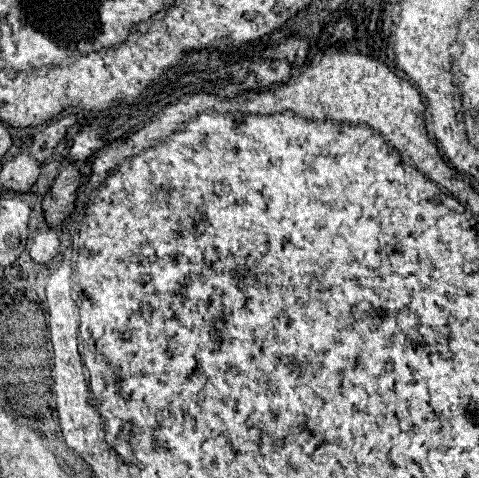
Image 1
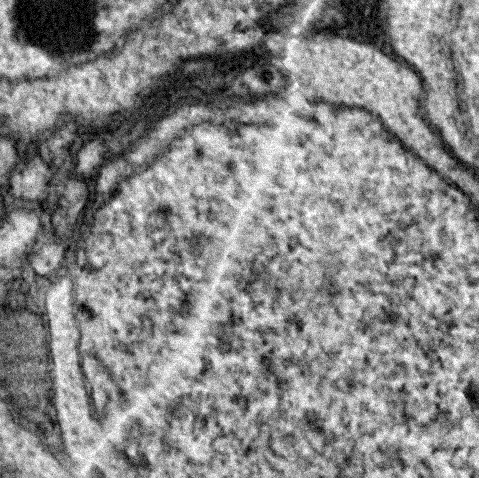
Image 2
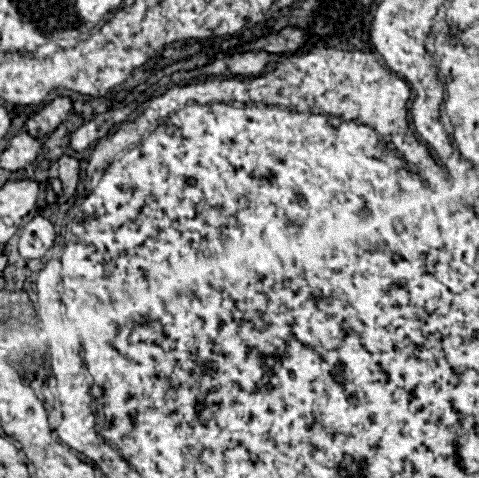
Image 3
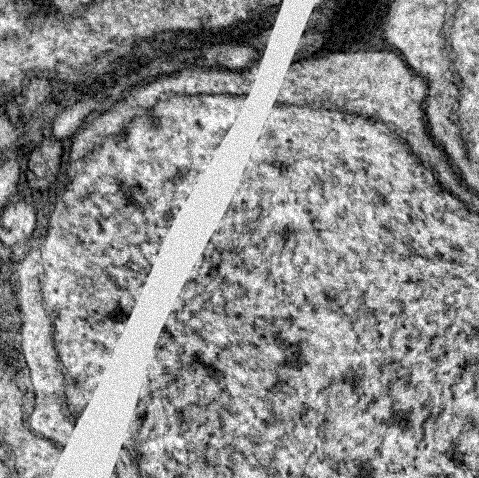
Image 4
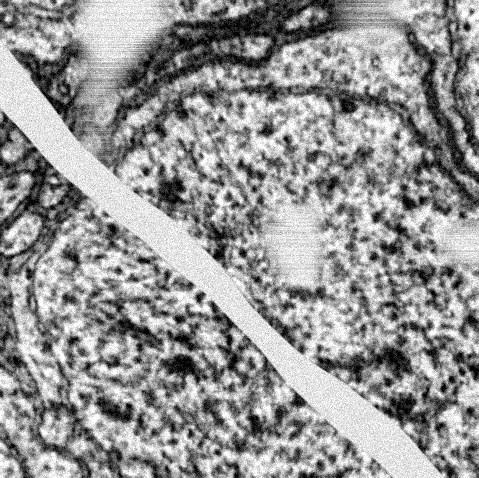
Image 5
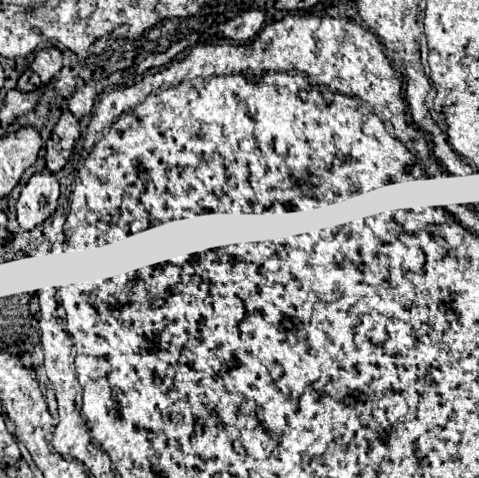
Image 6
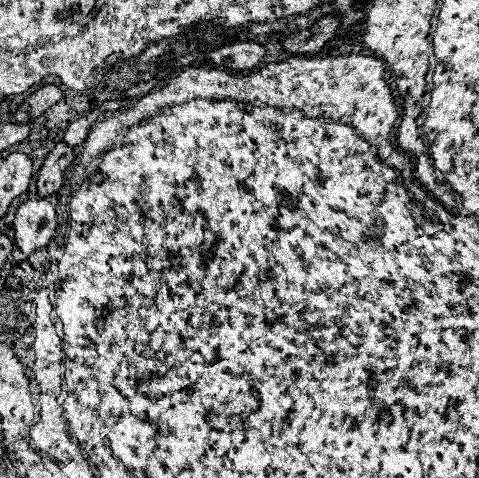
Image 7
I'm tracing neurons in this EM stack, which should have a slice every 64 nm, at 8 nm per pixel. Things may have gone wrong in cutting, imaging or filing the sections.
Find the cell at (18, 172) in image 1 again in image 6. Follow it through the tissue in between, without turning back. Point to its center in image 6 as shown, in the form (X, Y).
(16, 104)

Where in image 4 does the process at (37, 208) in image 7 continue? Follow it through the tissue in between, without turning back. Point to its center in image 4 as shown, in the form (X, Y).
(18, 224)

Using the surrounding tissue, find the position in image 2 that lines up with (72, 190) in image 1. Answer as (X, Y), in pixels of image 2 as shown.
(80, 208)

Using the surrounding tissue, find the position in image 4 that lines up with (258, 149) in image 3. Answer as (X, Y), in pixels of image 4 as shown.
(277, 142)

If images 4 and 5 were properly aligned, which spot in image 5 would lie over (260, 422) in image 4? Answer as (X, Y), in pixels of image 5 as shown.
(240, 430)

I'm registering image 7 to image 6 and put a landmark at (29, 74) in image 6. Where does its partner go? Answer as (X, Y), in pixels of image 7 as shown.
(24, 114)

